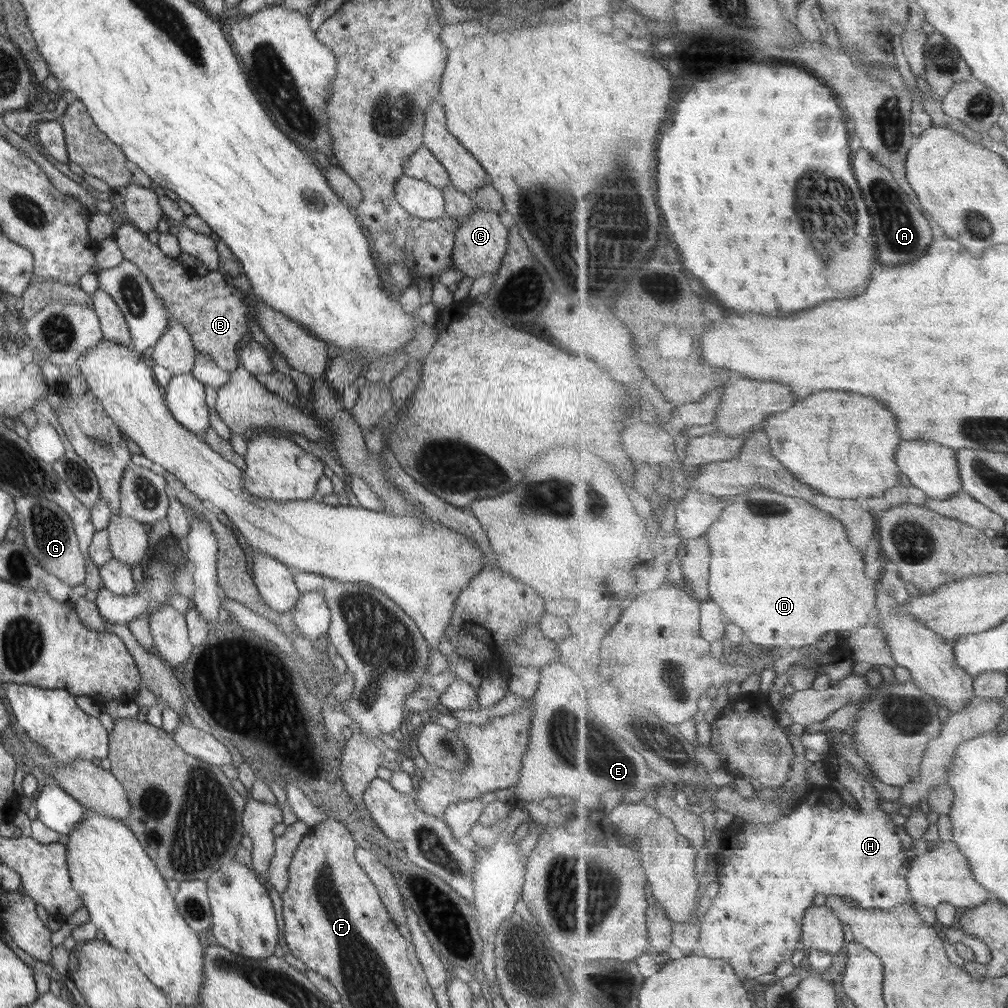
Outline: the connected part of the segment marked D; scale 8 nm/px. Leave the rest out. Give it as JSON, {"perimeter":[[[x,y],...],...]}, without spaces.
{"perimeter":[[[756,486],[752,488],[749,494],[738,494],[737,496],[731,497],[732,503],[725,505],[723,513],[719,516],[719,520],[711,526],[707,535],[704,535],[707,544],[709,544],[709,548],[711,548],[710,597],[723,609],[726,620],[729,620],[734,625],[741,626],[747,633],[748,638],[751,638],[750,642],[770,650],[770,654],[783,653],[792,648],[796,650],[807,648],[815,644],[817,640],[821,640],[821,636],[825,636],[831,630],[837,632],[840,630],[848,630],[851,632],[871,624],[877,612],[877,581],[865,576],[865,560],[863,560],[863,554],[849,540],[846,527],[837,518],[833,518],[827,512],[819,510],[819,507],[813,506],[808,500],[801,500],[801,497],[795,497],[797,506],[795,508],[789,508],[789,512],[785,512],[784,514],[755,514],[751,510],[751,504],[749,502],[769,500],[765,496],[775,496],[775,492]]]}

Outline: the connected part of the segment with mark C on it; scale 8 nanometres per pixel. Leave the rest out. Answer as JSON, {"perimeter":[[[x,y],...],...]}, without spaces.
{"perimeter":[[[476,210],[466,216],[464,222],[454,230],[452,244],[452,266],[464,276],[475,279],[483,274],[495,274],[506,251],[508,229],[499,221],[498,215],[490,210]]]}

